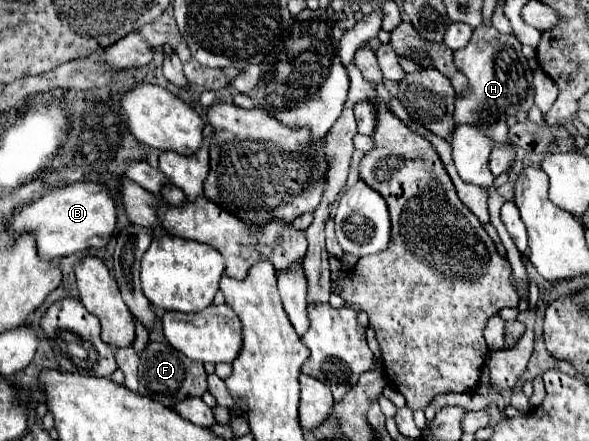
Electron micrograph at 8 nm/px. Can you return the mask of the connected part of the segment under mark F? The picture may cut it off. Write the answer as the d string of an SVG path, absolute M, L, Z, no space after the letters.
M149 342L141 354L139 364L139 394L149 396L165 406L175 406L183 398L189 396L203 396L207 392L207 372L203 368L201 376L201 364L189 360L179 350L173 350L169 344L163 342Z

